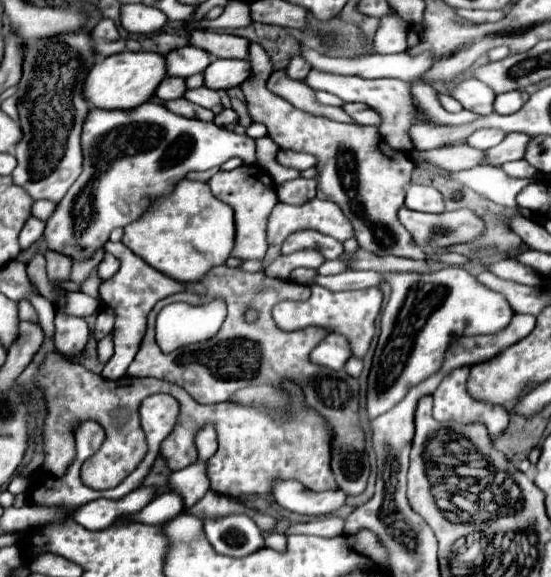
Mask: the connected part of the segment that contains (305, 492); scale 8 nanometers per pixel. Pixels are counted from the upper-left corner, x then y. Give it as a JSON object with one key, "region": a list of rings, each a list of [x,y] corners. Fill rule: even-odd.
{"region":[[[277,481],[273,487],[275,501],[289,511],[301,515],[329,515],[345,503],[345,493],[341,489],[331,489],[325,493],[315,493],[297,481]]]}

